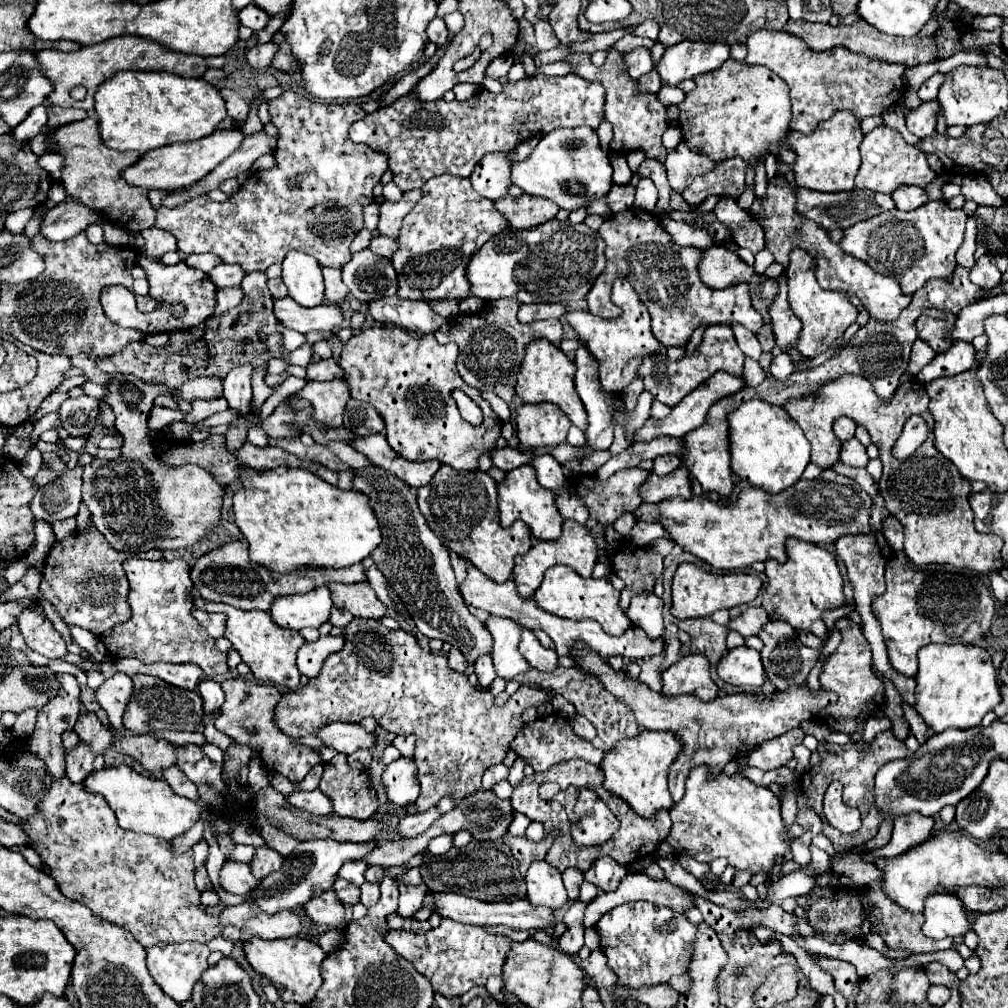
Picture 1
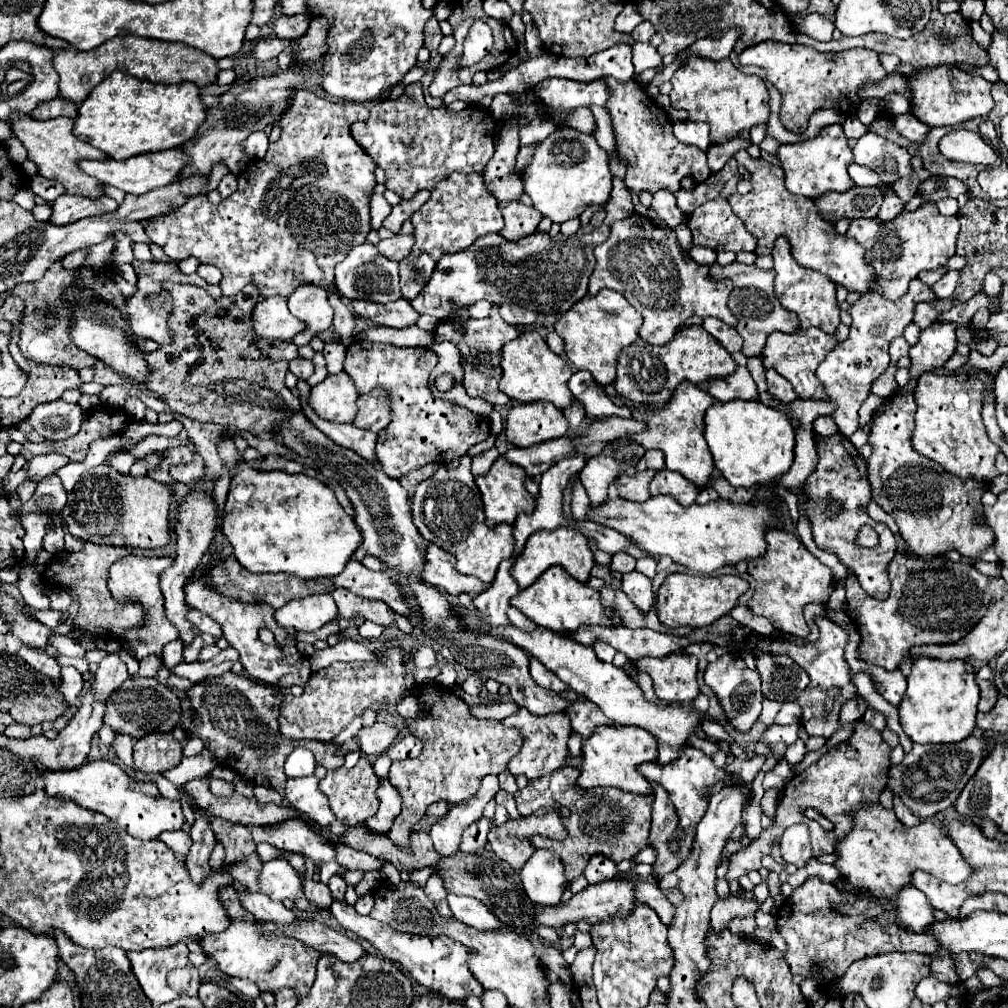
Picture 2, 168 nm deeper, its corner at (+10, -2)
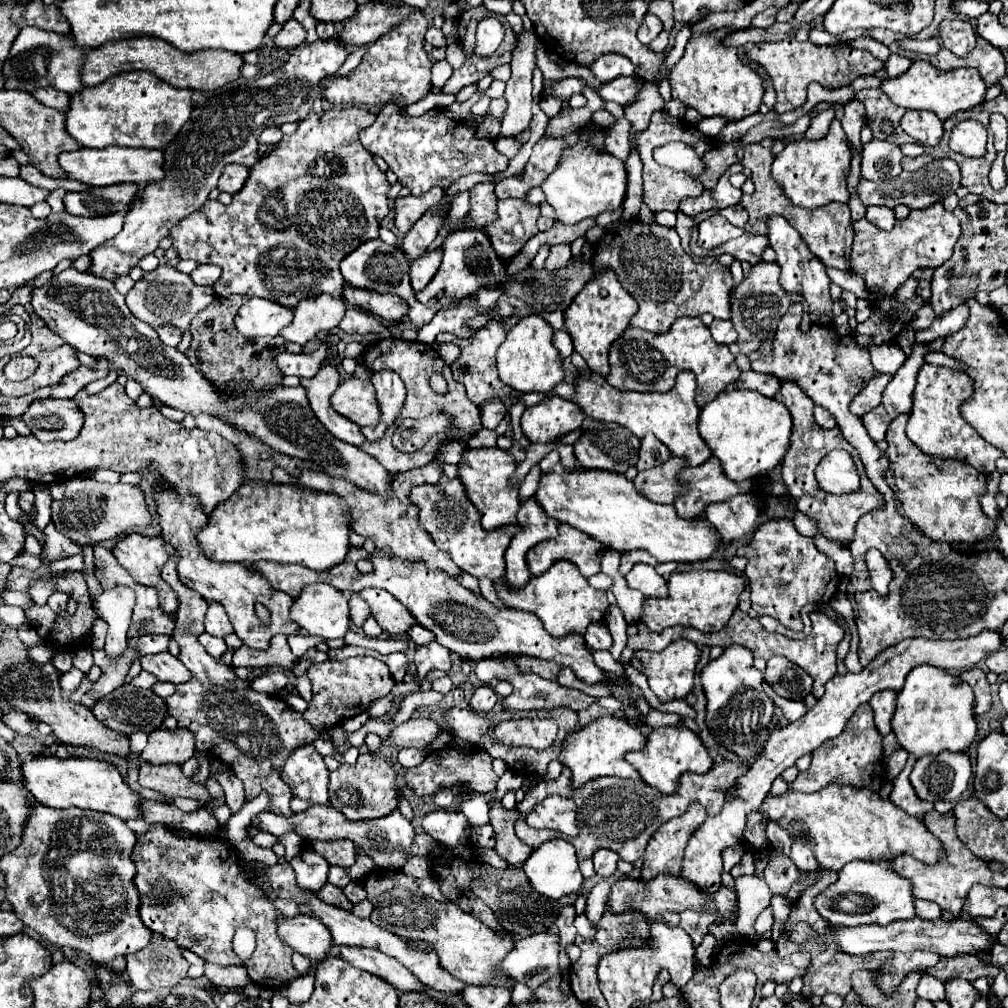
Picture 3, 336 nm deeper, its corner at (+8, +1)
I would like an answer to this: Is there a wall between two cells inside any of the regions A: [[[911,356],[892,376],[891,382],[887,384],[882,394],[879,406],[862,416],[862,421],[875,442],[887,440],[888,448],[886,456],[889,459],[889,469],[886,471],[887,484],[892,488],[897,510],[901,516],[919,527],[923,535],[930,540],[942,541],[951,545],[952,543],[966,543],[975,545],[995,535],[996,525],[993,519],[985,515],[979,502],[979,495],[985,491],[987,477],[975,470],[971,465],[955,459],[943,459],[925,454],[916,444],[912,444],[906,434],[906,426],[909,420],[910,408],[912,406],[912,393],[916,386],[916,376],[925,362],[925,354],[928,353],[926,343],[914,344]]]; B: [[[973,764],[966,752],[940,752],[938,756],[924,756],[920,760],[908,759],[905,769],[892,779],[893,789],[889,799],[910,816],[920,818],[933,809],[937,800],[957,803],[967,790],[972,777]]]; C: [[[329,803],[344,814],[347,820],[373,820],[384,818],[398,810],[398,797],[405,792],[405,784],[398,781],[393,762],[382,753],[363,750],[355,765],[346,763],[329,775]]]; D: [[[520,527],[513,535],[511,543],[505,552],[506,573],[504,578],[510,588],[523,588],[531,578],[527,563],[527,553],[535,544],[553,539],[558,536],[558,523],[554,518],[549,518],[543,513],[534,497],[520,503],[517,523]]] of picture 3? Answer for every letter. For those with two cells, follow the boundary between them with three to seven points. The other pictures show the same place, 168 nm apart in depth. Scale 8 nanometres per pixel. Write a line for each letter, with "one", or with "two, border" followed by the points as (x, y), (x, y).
A: two, border (908, 413), (904, 412), (897, 415), (888, 424), (885, 438)
B: two, border (915, 760), (909, 775), (911, 787), (921, 799), (932, 803)
C: one
D: one

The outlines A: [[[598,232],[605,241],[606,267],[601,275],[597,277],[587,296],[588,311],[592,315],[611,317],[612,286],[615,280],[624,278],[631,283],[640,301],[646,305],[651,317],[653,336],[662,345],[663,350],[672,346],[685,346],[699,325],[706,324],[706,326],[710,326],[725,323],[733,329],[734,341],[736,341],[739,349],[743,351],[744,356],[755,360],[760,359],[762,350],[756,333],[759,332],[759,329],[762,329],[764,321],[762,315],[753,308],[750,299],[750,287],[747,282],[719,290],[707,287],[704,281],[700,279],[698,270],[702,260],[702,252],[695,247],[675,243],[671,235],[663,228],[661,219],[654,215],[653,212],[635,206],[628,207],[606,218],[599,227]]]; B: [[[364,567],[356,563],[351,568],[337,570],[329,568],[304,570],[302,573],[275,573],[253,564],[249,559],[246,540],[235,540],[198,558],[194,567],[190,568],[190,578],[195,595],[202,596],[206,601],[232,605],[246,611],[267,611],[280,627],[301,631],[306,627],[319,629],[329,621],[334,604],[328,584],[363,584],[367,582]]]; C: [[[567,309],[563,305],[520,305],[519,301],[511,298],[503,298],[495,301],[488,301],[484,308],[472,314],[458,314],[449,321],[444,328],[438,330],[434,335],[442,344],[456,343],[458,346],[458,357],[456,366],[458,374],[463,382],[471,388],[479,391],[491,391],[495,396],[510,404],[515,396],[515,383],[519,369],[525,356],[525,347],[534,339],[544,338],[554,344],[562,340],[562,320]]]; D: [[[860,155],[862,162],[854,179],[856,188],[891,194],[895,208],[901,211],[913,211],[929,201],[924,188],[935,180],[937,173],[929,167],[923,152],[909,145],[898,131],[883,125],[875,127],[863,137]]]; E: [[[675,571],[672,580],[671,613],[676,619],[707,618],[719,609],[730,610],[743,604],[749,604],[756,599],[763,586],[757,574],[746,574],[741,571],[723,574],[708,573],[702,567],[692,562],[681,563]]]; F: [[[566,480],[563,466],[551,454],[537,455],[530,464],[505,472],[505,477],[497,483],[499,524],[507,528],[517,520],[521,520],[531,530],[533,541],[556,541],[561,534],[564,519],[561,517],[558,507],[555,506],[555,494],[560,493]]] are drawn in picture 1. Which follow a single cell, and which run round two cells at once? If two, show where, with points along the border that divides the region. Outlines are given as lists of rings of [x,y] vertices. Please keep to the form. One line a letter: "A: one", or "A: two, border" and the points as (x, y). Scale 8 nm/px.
A: two, border (728, 324), (731, 321), (737, 321), (755, 334)
B: two, border (327, 586), (322, 585), (312, 588), (304, 593), (280, 596), (269, 607), (270, 611)
C: two, border (520, 305), (516, 318), (521, 322), (528, 323), (549, 318), (562, 319)
D: two, border (923, 188), (912, 184), (900, 184), (889, 193)
E: one
F: two, border (530, 464), (534, 469), (536, 480), (554, 494)

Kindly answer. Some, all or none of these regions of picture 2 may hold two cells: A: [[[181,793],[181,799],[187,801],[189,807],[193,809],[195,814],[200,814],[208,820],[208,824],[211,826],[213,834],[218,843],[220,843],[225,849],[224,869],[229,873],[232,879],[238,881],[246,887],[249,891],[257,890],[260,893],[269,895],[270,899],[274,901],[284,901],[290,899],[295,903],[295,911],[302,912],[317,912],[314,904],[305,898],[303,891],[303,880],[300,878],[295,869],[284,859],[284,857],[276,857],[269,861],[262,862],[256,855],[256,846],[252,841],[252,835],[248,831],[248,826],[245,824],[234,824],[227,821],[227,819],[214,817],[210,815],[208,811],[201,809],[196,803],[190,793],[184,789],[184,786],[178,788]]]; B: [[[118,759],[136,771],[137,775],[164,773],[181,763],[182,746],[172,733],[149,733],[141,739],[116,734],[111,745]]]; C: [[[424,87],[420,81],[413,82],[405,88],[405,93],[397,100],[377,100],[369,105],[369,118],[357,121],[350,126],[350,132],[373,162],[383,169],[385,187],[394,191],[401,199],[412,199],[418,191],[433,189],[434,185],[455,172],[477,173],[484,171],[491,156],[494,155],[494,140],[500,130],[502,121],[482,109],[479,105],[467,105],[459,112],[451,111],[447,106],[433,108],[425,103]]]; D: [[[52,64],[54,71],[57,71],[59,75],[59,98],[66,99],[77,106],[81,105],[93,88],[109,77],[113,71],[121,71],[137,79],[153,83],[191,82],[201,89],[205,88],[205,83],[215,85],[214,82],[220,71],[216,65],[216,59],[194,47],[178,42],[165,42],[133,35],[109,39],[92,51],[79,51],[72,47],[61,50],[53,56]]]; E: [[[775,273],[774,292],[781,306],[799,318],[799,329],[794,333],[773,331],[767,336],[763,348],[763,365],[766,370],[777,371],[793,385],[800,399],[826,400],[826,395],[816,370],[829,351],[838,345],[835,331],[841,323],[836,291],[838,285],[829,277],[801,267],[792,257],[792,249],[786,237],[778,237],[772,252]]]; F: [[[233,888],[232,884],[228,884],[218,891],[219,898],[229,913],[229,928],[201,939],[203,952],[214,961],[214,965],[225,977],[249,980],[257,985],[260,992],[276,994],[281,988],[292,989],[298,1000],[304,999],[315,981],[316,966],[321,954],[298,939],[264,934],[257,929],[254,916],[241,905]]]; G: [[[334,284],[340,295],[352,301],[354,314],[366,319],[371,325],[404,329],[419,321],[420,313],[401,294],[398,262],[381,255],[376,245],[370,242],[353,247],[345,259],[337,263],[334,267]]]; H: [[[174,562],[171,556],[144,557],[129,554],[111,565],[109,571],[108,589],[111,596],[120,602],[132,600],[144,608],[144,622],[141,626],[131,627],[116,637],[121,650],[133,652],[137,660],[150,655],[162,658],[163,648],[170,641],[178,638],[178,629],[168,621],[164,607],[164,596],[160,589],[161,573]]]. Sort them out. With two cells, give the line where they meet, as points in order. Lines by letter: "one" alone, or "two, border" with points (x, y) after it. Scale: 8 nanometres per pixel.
A: two, border (262, 862), (257, 874), (256, 889)
B: two, border (135, 739), (132, 747), (132, 762), (137, 773)
C: one
D: one
E: two, border (799, 329), (816, 326), (825, 332), (833, 334)
F: one
G: two, border (401, 296), (384, 303), (362, 299), (354, 299), (352, 301)
H: one

